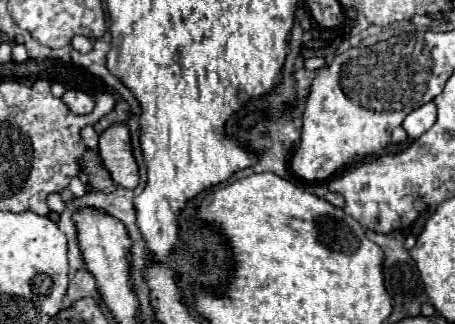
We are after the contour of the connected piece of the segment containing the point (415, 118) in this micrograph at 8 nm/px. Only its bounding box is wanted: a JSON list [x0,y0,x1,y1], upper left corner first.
[402,103,436,139]

